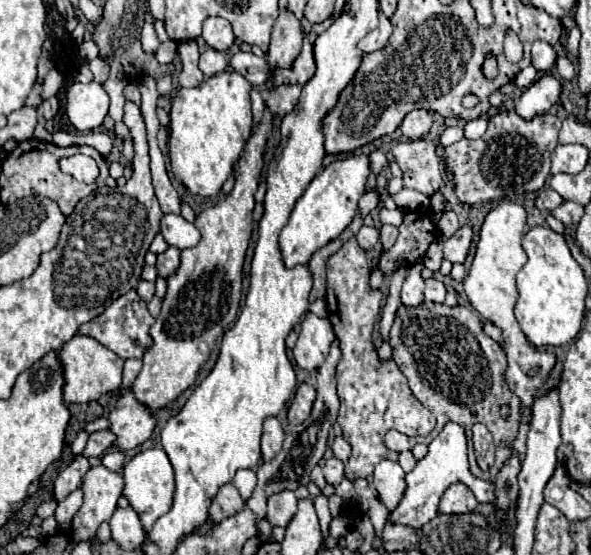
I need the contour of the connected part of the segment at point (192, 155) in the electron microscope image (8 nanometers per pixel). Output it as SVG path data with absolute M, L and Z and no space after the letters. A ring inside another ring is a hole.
M224 71L208 77L194 89L180 89L176 93L170 111L170 167L176 181L182 183L192 195L216 195L232 173L252 129L252 89L252 83L248 83L240 73Z

